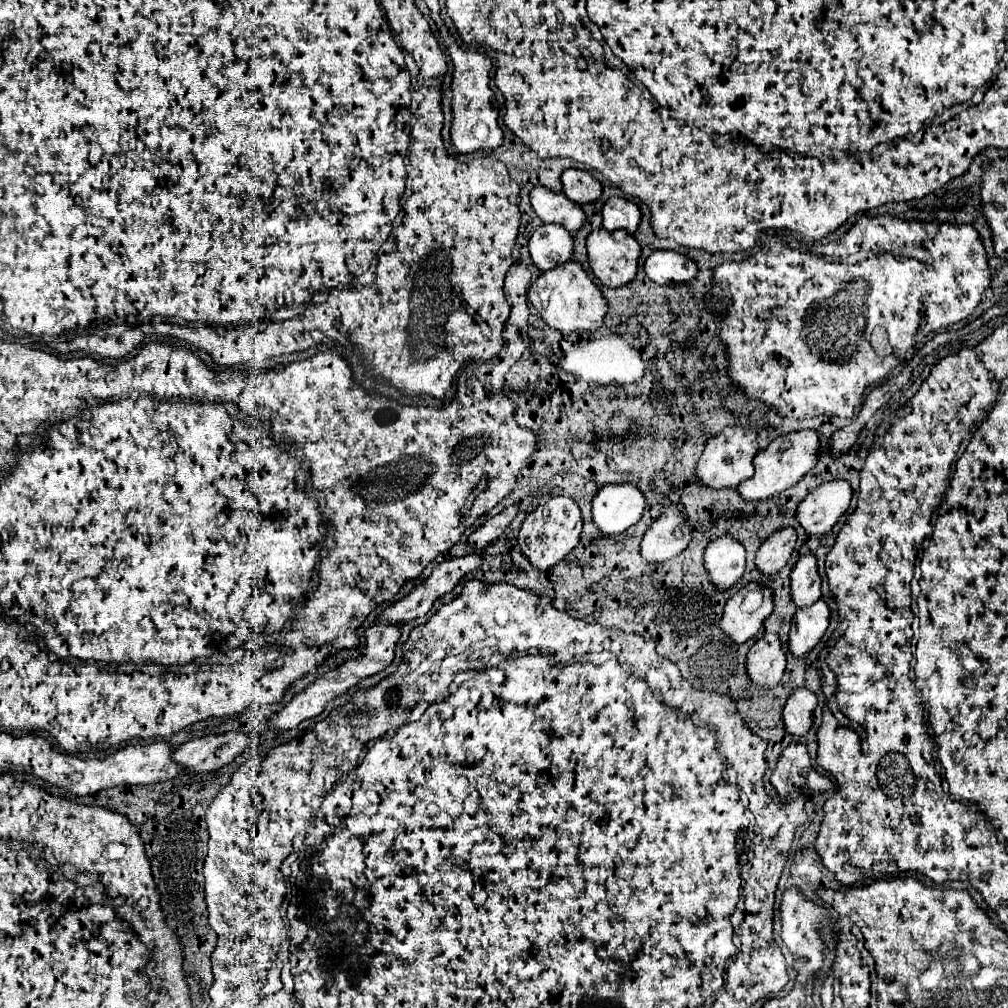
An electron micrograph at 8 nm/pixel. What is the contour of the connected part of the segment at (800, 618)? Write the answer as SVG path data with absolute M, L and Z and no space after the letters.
M817 600L817 604L811 604L807 608L797 608L789 630L789 650L793 656L803 658L807 652L811 652L811 648L825 634L829 616L831 610L825 600Z

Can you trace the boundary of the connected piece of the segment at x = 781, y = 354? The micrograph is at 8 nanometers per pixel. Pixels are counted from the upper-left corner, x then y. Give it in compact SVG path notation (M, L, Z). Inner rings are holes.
M883 214L877 218L861 216L857 220L857 224L843 238L829 242L829 244L821 244L815 240L803 238L801 234L797 234L793 244L785 244L779 238L771 238L771 240L763 242L763 246L759 248L757 254L745 258L743 262L725 262L717 270L713 270L713 274L715 274L713 276L713 292L721 294L721 296L731 296L731 310L727 312L723 326L721 326L721 340L727 344L727 360L729 360L731 380L735 382L737 388L745 390L745 396L759 398L759 400L775 406L781 416L795 418L795 420L813 418L819 414L837 416L837 418L853 418L855 408L861 406L861 402L863 402L863 392L869 386L881 382L889 374L889 370L899 364L901 356L915 344L915 338L917 338L917 332L919 332L923 318L925 318L925 334L941 330L953 322L959 322L973 312L973 308L981 302L983 290L987 290L991 284L991 270L987 264L987 252L983 248L979 232L973 226L949 224L949 222L943 222L939 226L925 226L923 222L901 220L901 218L889 216L889 214ZM869 326L881 326L889 332L889 344L893 344L893 352L889 356L881 358L881 356L877 356L877 352L873 352L873 346L869 340L871 336L867 332Z

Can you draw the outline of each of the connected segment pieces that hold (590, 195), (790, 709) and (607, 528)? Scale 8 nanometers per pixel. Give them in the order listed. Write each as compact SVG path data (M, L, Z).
M569 168L563 172L561 176L563 182L563 194L577 202L577 204L587 204L587 202L595 202L601 196L601 182L595 180L589 172L585 170L575 170Z
M795 688L783 708L783 720L785 720L785 730L801 738L811 730L813 724L813 710L817 706L817 696L807 690L807 688Z
M605 484L593 500L593 522L603 534L621 534L637 524L645 496L635 484Z

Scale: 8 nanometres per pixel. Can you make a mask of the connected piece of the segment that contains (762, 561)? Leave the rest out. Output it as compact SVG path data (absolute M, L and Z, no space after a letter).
M791 526L773 532L757 550L757 558L755 558L757 568L765 576L779 572L789 562L795 548L795 540L797 540L797 532Z

